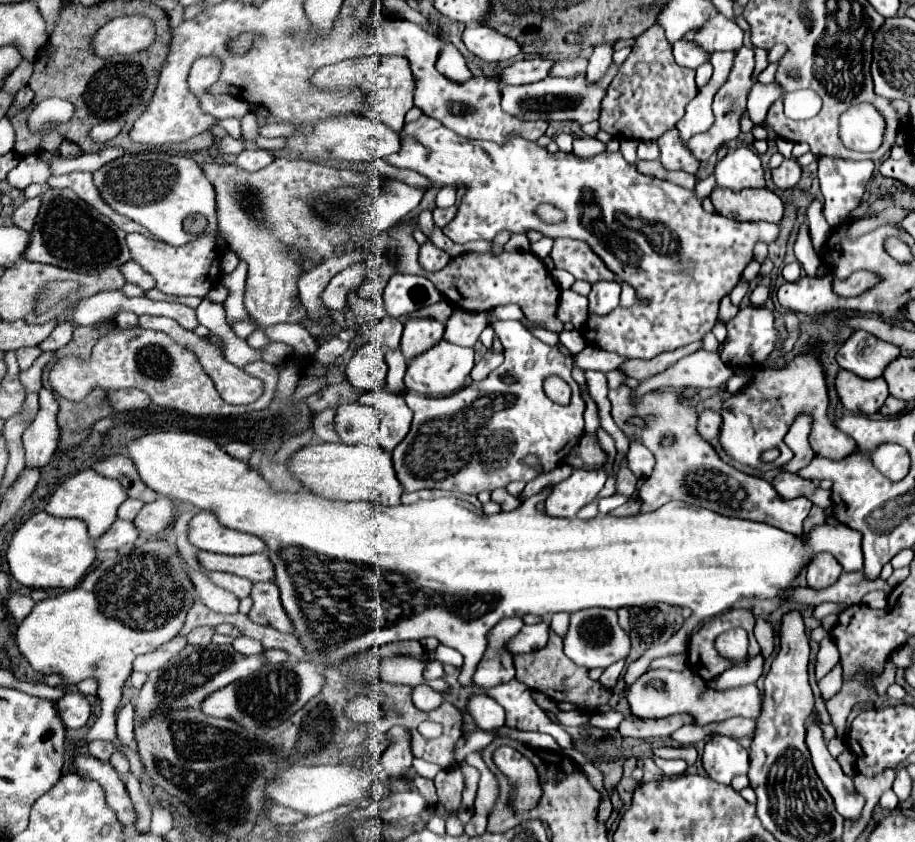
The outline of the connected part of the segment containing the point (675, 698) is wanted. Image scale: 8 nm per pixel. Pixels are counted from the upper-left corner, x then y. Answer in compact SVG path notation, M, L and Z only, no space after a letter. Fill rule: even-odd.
M689 668L683 672L671 672L671 670L649 670L643 674L627 692L627 701L631 714L637 718L667 718L671 714L691 714L695 718L695 724L711 724L711 722L721 722L733 716L743 716L743 718L757 718L761 710L763 696L755 684L745 686L743 692L737 688L727 690L711 690L707 688L705 680L693 674ZM649 680L661 680L663 688L653 688Z

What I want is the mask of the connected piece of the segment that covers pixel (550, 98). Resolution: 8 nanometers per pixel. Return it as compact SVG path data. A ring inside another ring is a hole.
M617 66L609 68L609 74L599 82L599 86L589 84L585 76L577 78L545 78L535 84L523 84L523 86L503 86L501 88L501 106L507 114L519 118L519 120L575 120L579 124L587 124L599 118L601 100L605 96L605 90L609 82L613 80L617 72Z

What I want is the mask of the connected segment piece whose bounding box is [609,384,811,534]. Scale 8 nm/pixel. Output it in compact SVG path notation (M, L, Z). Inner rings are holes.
M621 386L619 390L609 392L611 400L611 416L615 424L623 430L629 440L641 440L655 456L655 468L649 478L645 478L637 490L637 498L641 500L641 512L657 510L659 506L679 500L695 506L703 506L723 516L739 516L745 520L765 522L777 526L791 534L803 532L803 520L811 510L811 502L807 498L785 500L775 488L757 476L749 476L731 464L725 464L715 448L697 432L697 408L683 402L683 394L675 392L645 392L639 400L631 400L633 388ZM631 418L641 418L643 426L631 424ZM673 432L675 446L663 448L661 434Z

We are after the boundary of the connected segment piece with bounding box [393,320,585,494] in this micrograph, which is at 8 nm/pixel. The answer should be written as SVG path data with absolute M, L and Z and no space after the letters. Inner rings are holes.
M505 320L495 322L493 330L499 336L505 348L505 362L493 370L485 380L471 382L461 392L443 398L429 398L419 394L405 394L407 406L415 412L413 424L405 440L393 450L393 464L399 480L403 482L407 492L415 492L421 488L441 488L441 490L459 490L463 494L479 494L481 490L503 488L513 480L531 482L539 476L539 472L525 468L521 460L527 454L539 454L543 462L543 470L553 470L565 460L567 454L583 434L583 410L585 402L581 400L579 384L571 376L573 360L571 356L563 356L557 346L547 346L539 338L535 338L521 322ZM551 374L561 376L571 386L571 402L567 406L555 404L543 392L543 380Z

